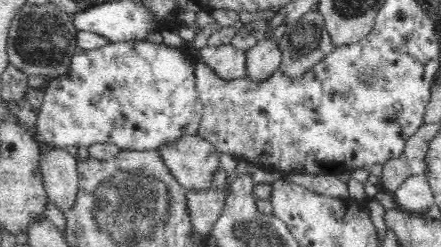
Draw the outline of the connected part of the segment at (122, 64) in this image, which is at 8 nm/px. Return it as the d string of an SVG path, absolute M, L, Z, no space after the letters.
M130 41L130 42L116 42L116 43L110 43L108 42L106 45L103 45L102 47L96 48L96 49L83 49L78 50L76 54L74 54L74 57L70 60L70 65L68 66L68 69L66 70L66 73L63 73L61 76L57 76L54 78L47 87L43 89L43 103L39 109L39 112L37 113L37 121L36 121L36 129L38 131L38 140L40 141L40 146L42 149L42 152L45 152L46 147L44 146L44 143L48 143L48 145L55 145L57 148L64 149L65 147L68 147L69 145L76 145L79 147L88 147L92 144L116 144L121 147L121 149L124 148L132 148L136 150L143 150L143 149L153 149L156 150L157 147L168 140L176 139L178 136L190 136L192 133L196 134L198 126L200 125L201 119L202 119L202 112L203 112L203 105L200 99L200 96L198 95L198 92L195 88L195 77L193 74L193 65L182 54L181 50L179 48L173 48L171 46L167 46L166 44L153 44L148 41Z

